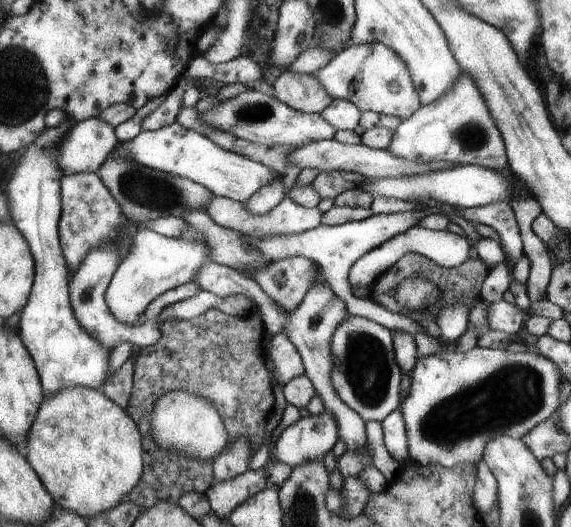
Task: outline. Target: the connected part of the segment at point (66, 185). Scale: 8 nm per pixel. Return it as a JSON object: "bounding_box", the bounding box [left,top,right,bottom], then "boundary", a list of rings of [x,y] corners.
{"bounding_box":[57,172,132,278],"boundary":[[[79,172],[61,176],[59,193],[61,213],[57,231],[62,256],[69,270],[69,278],[86,252],[97,247],[102,241],[112,241],[119,248],[121,260],[127,255],[132,237],[126,237],[123,234],[123,224],[128,220],[96,172]]]}

